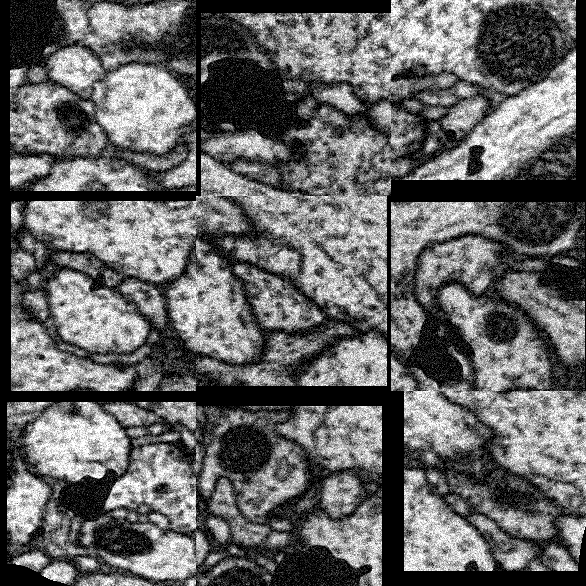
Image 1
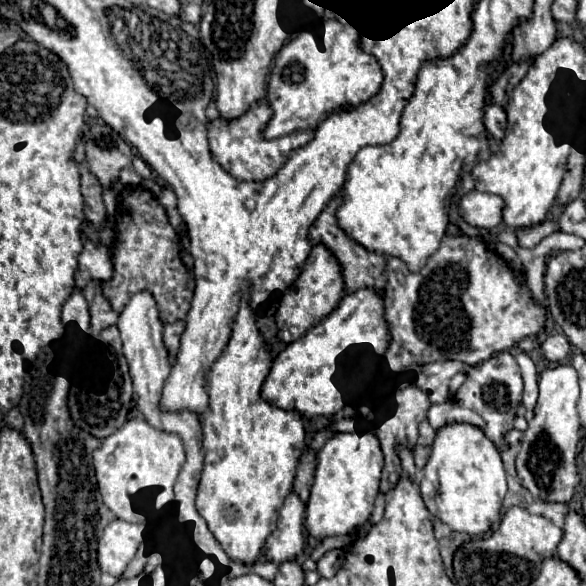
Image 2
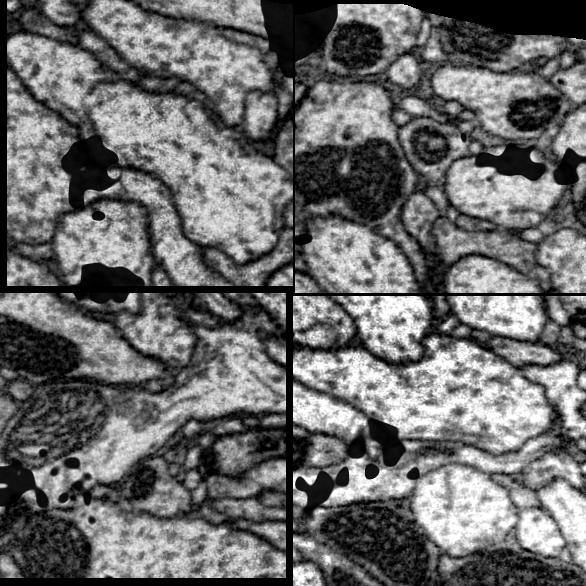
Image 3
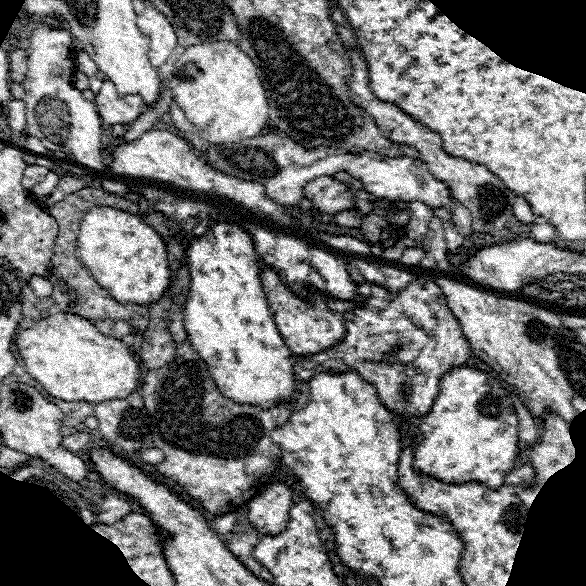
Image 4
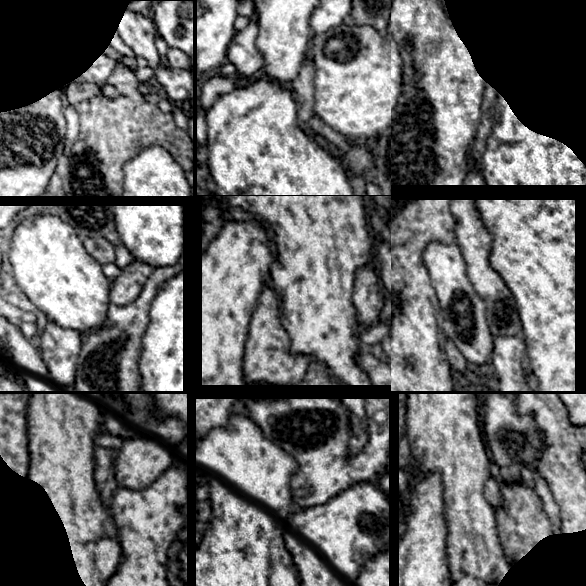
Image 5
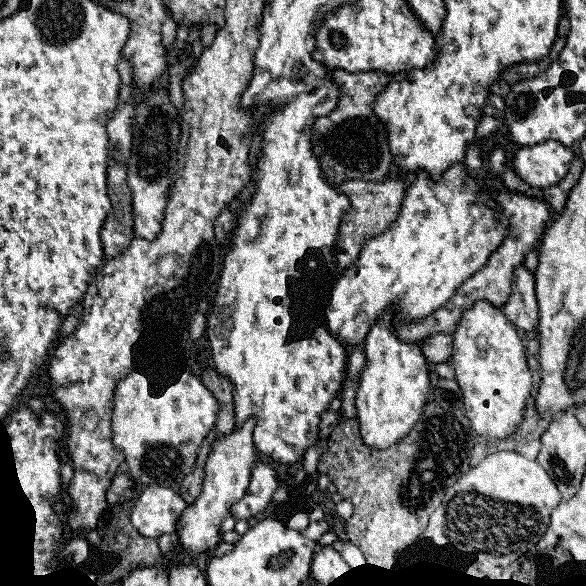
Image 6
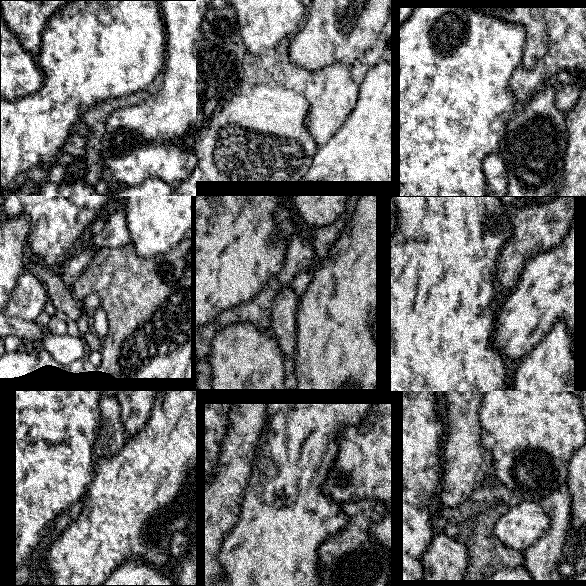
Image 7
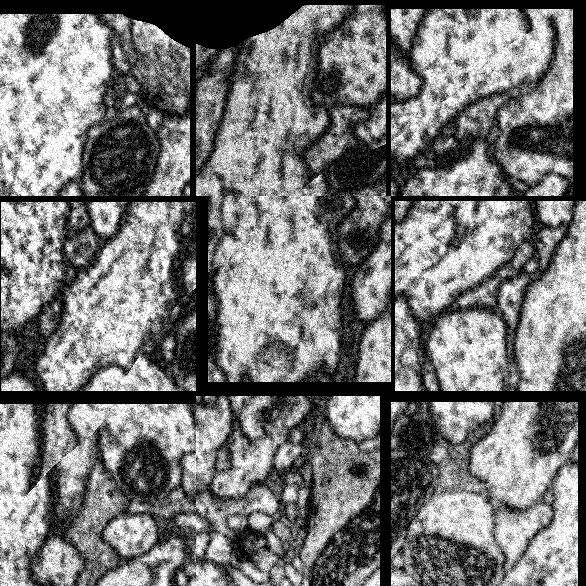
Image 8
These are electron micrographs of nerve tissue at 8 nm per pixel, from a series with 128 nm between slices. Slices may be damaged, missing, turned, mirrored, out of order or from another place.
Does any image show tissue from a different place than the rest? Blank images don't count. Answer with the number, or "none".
none

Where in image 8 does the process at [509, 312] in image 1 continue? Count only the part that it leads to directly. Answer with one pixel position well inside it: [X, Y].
[362, 59]

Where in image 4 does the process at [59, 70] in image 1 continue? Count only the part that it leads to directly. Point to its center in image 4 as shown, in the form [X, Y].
[152, 24]

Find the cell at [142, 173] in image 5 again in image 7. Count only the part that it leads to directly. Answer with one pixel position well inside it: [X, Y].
[551, 386]

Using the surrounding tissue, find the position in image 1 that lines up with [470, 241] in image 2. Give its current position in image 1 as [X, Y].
[309, 490]

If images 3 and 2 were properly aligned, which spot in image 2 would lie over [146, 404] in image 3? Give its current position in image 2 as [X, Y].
[190, 146]

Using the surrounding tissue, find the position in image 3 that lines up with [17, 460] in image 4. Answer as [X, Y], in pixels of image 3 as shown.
[510, 69]

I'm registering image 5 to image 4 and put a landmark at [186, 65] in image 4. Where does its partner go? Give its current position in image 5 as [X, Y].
[337, 37]

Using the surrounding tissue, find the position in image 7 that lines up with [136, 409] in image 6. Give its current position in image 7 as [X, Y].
[507, 424]

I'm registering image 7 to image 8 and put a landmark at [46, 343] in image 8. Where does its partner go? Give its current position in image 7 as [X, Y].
[70, 523]

